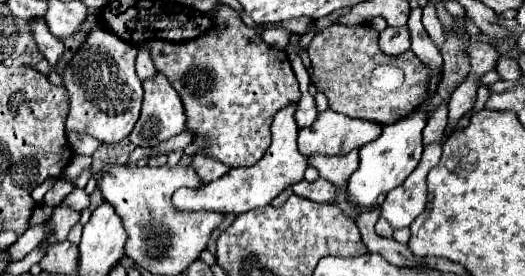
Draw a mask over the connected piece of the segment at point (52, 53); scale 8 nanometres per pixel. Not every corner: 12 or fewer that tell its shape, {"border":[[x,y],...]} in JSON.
{"border":[[30,22],[40,52],[50,68],[64,54],[64,42],[54,38],[46,22]]}

